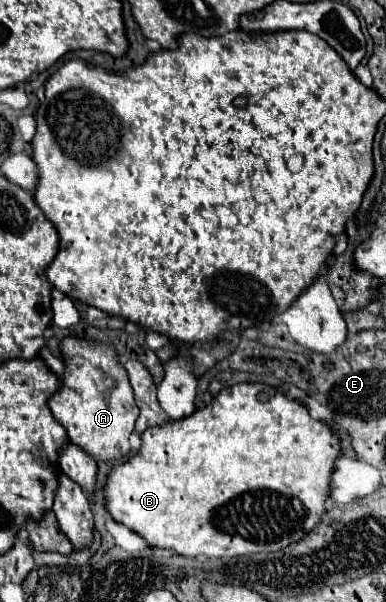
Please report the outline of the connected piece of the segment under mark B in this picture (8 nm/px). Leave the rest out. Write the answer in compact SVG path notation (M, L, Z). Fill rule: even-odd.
M236 384L230 388L222 388L220 394L214 396L214 400L208 406L196 410L186 418L170 420L162 426L146 428L144 434L140 434L140 440L142 446L138 448L138 452L126 462L112 466L112 470L108 472L104 482L104 506L116 522L124 524L128 530L142 536L150 546L168 548L180 556L190 556L190 558L194 556L222 558L222 556L242 556L242 554L256 554L256 552L276 552L286 548L290 542L298 542L306 532L318 526L320 516L326 512L328 482L330 482L332 466L340 456L340 442L332 434L328 424L324 424L322 420L314 420L302 404L298 404L296 400L288 398L286 394L266 384Z

